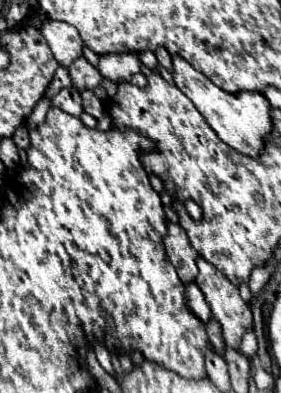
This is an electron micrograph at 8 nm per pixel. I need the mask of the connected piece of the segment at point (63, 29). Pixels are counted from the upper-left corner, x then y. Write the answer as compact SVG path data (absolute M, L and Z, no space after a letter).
M45 18L41 22L41 34L47 40L59 66L69 66L83 54L83 40L79 32L67 22Z

